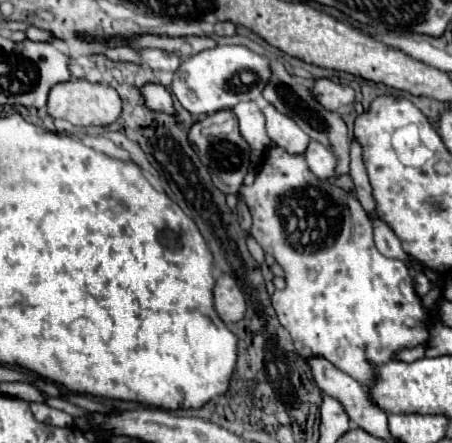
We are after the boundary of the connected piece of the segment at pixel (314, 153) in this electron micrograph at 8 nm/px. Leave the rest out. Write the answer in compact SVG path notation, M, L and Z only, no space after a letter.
M311 141L309 147L307 147L307 151L305 151L305 159L307 159L309 169L315 175L319 175L319 179L327 179L327 177L335 175L335 163L337 163L335 153L331 153L321 143Z

